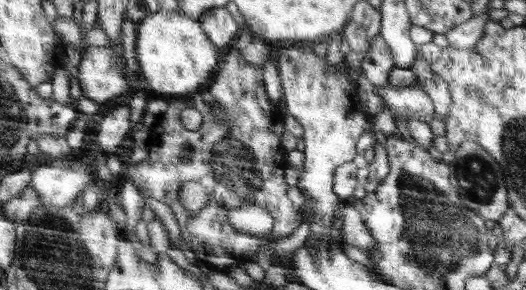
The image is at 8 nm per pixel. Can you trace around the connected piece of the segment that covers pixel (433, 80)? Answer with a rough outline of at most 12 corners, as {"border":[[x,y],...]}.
{"border":[[418,46],[409,69],[436,117],[445,121],[452,100],[448,83],[432,71]]}

